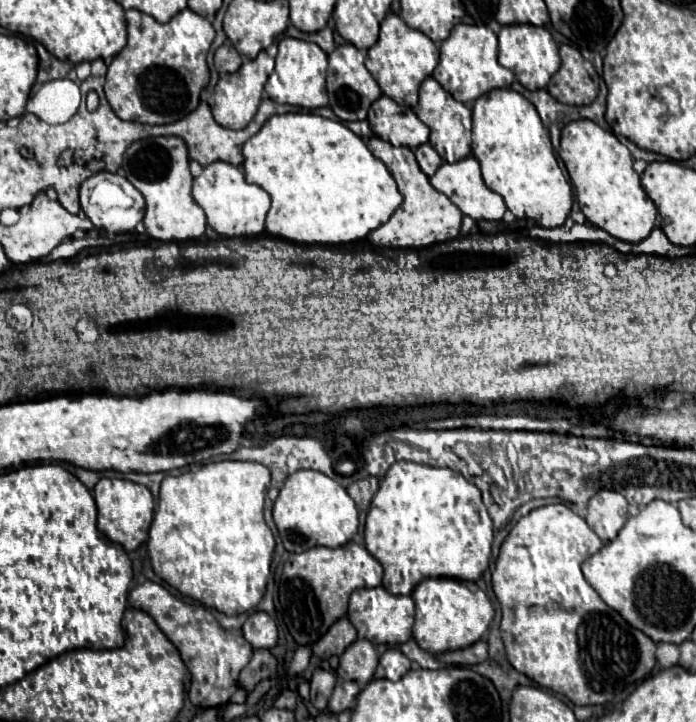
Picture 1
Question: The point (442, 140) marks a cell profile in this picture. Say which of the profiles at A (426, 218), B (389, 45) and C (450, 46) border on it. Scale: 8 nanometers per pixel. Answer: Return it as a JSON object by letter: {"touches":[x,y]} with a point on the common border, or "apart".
{"A":"apart","B":{"touches":[418,90]},"C":{"touches":[448,91]}}

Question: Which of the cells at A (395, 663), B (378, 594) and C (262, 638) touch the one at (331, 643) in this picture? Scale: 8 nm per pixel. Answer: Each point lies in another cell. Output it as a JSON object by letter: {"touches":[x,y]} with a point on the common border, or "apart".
{"A":"apart","B":{"touches":[352,625]},"C":"apart"}

